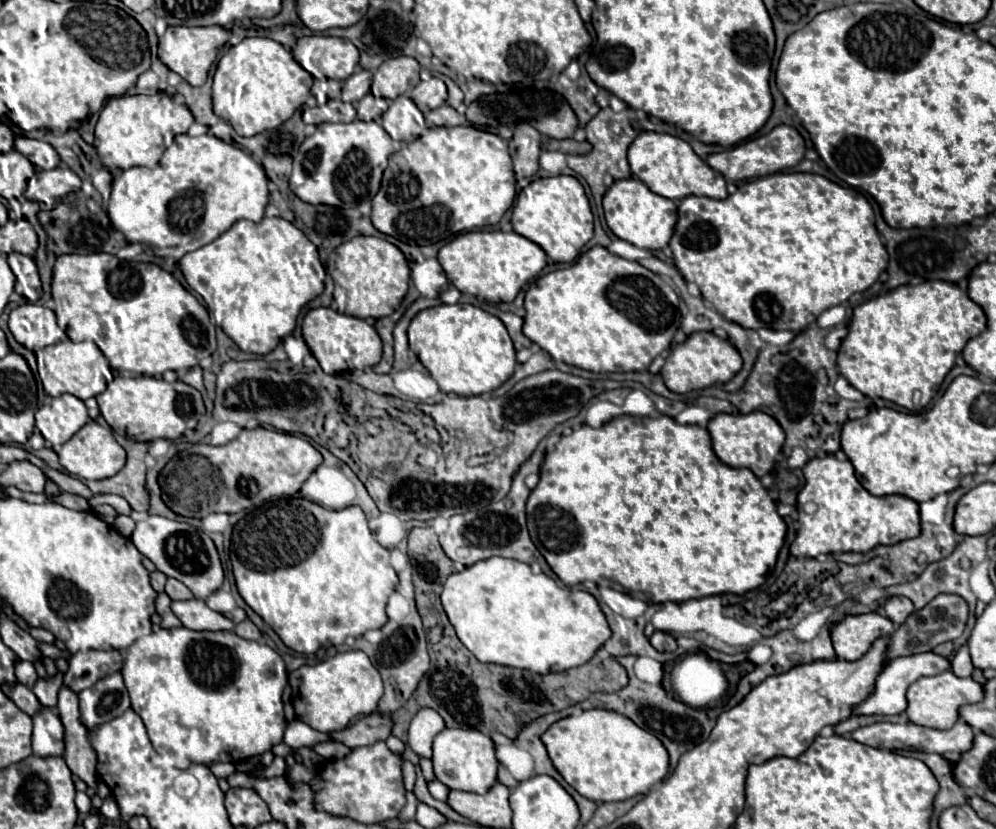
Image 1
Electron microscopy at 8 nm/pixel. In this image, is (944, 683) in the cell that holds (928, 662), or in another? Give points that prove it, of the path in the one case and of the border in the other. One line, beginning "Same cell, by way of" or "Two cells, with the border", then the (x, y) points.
Two cells, with the border (905, 713), (908, 708), (907, 690), (912, 683), (915, 683), (922, 677), (939, 675), (951, 669)

